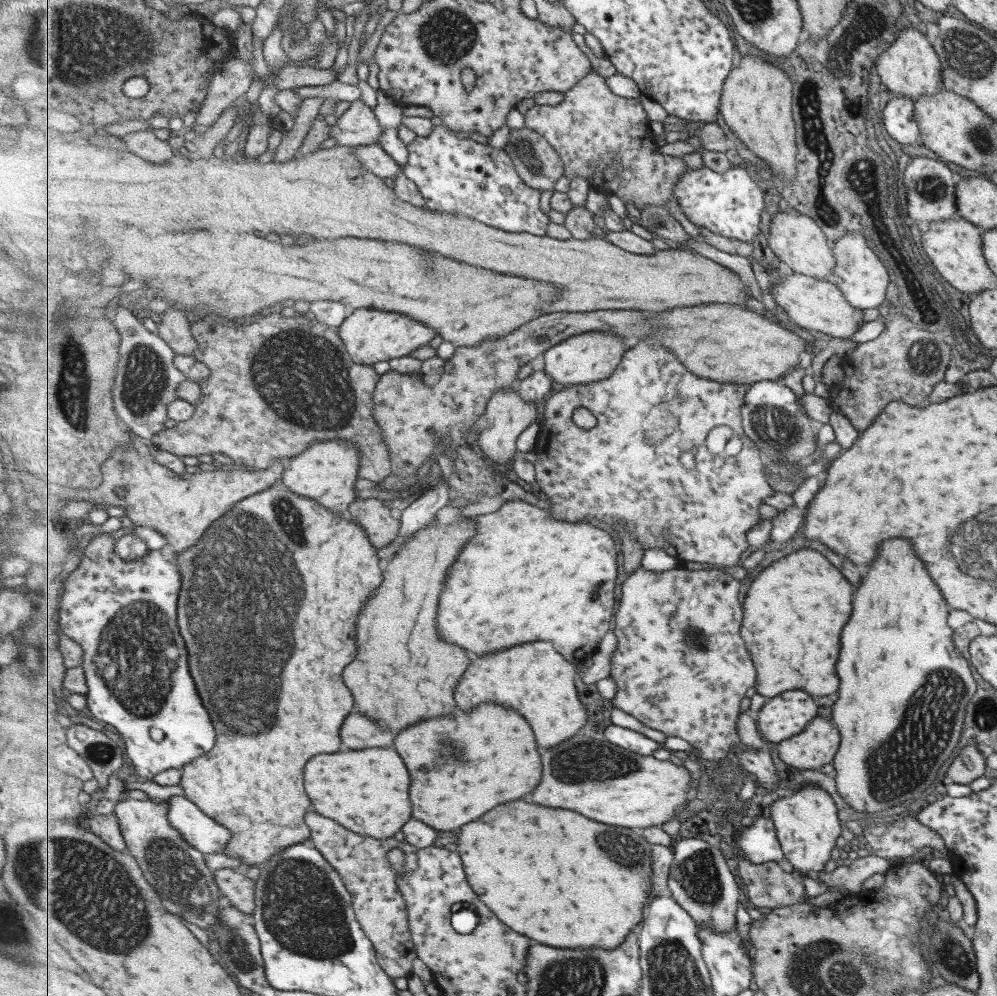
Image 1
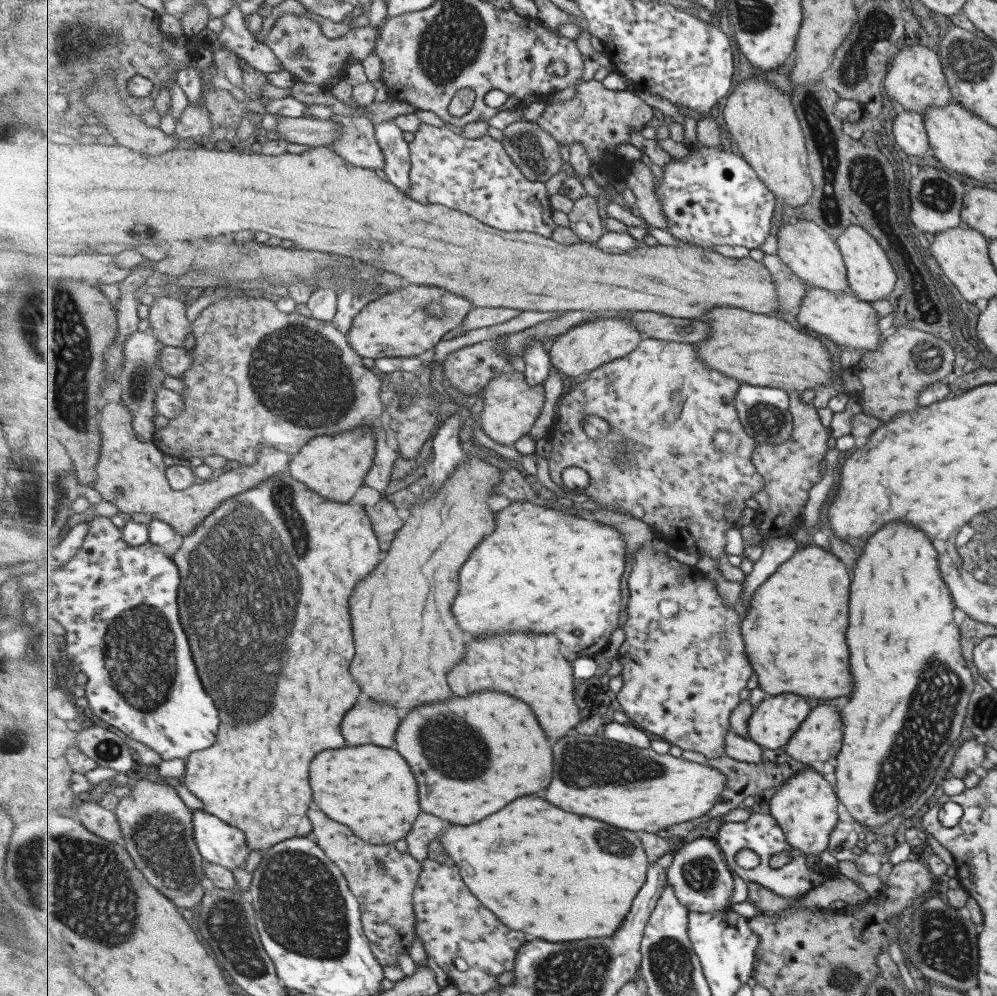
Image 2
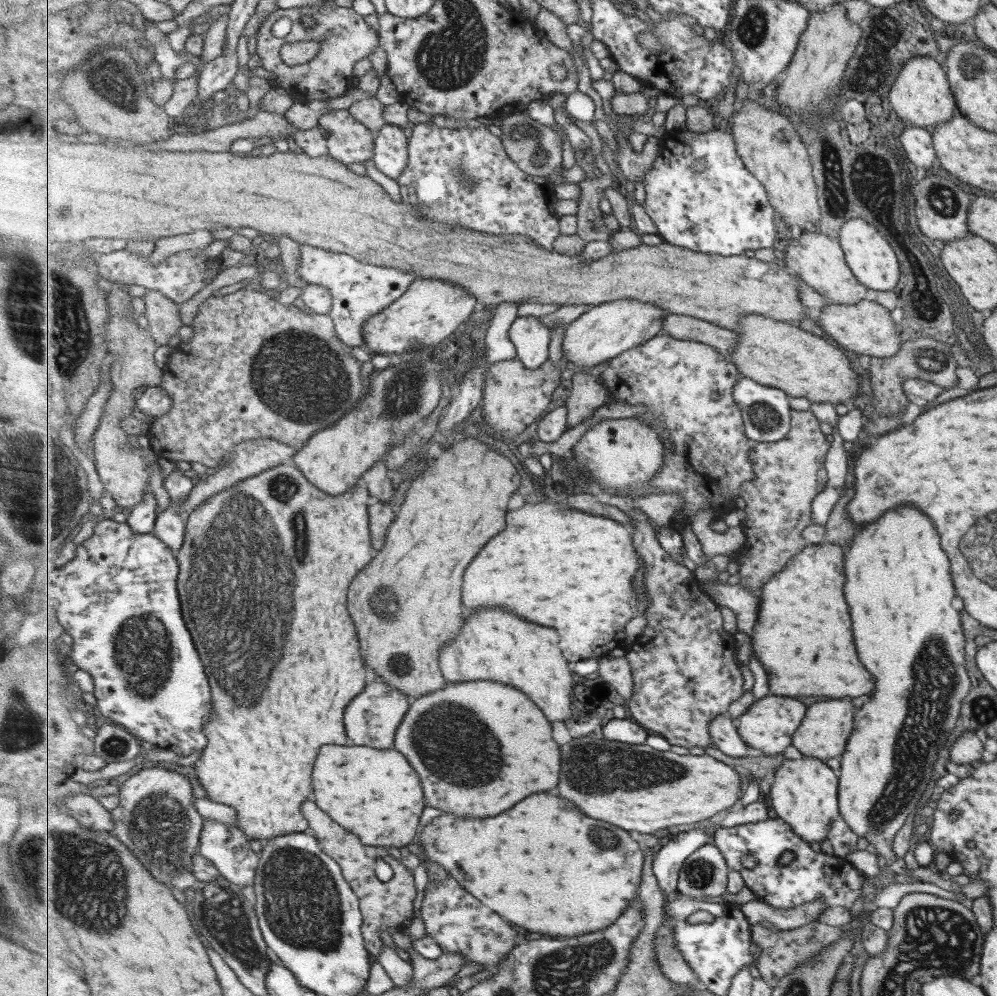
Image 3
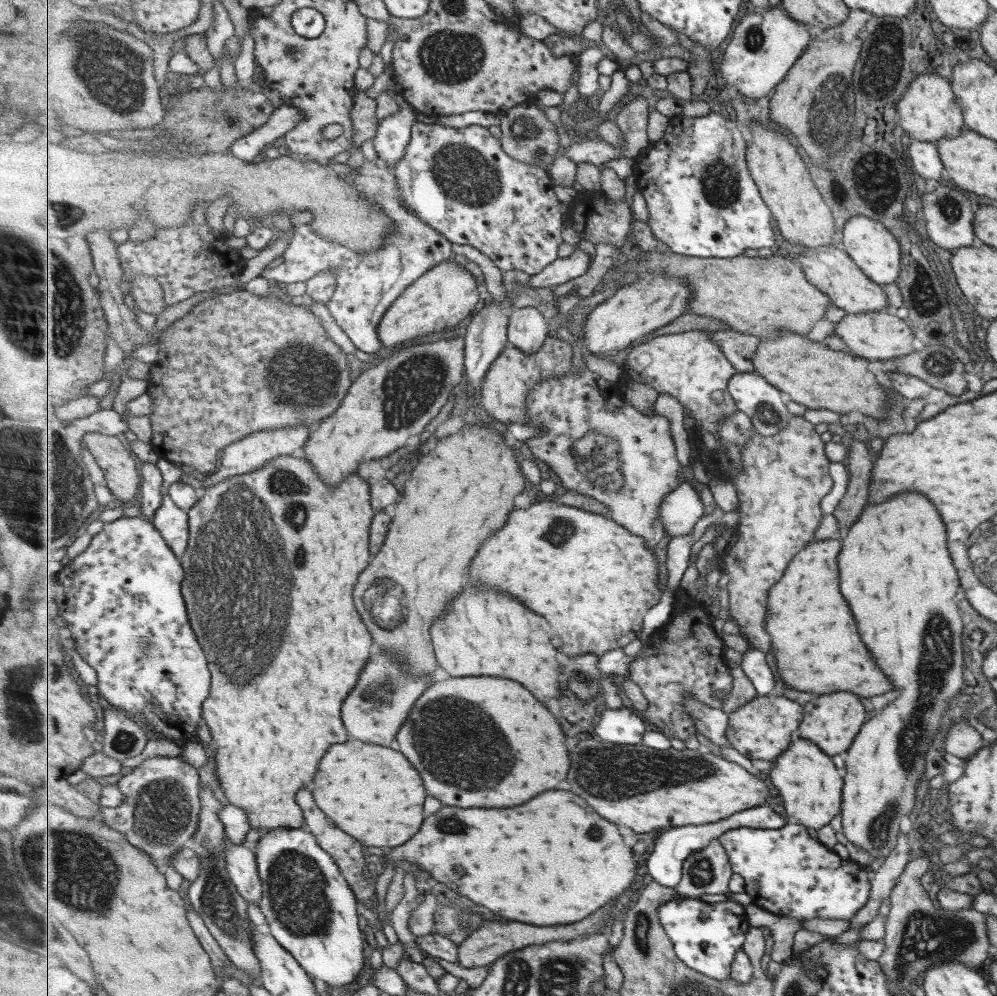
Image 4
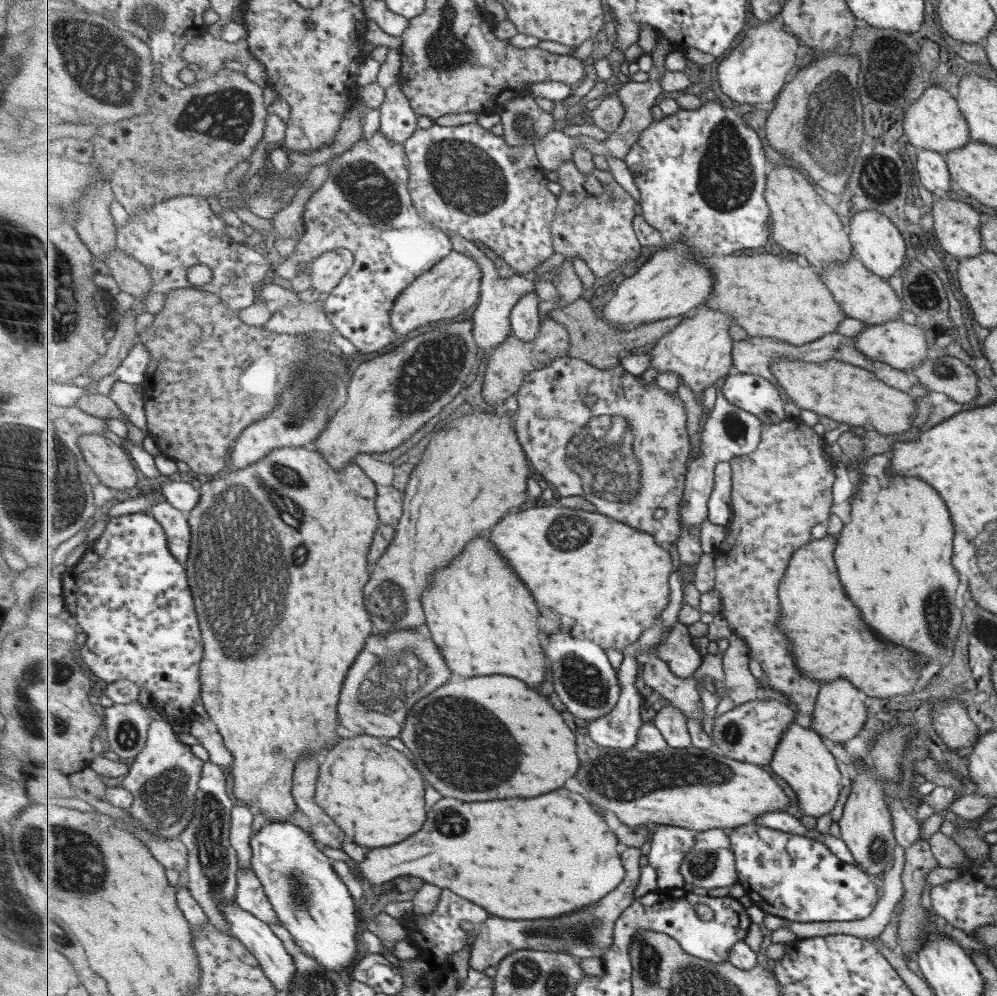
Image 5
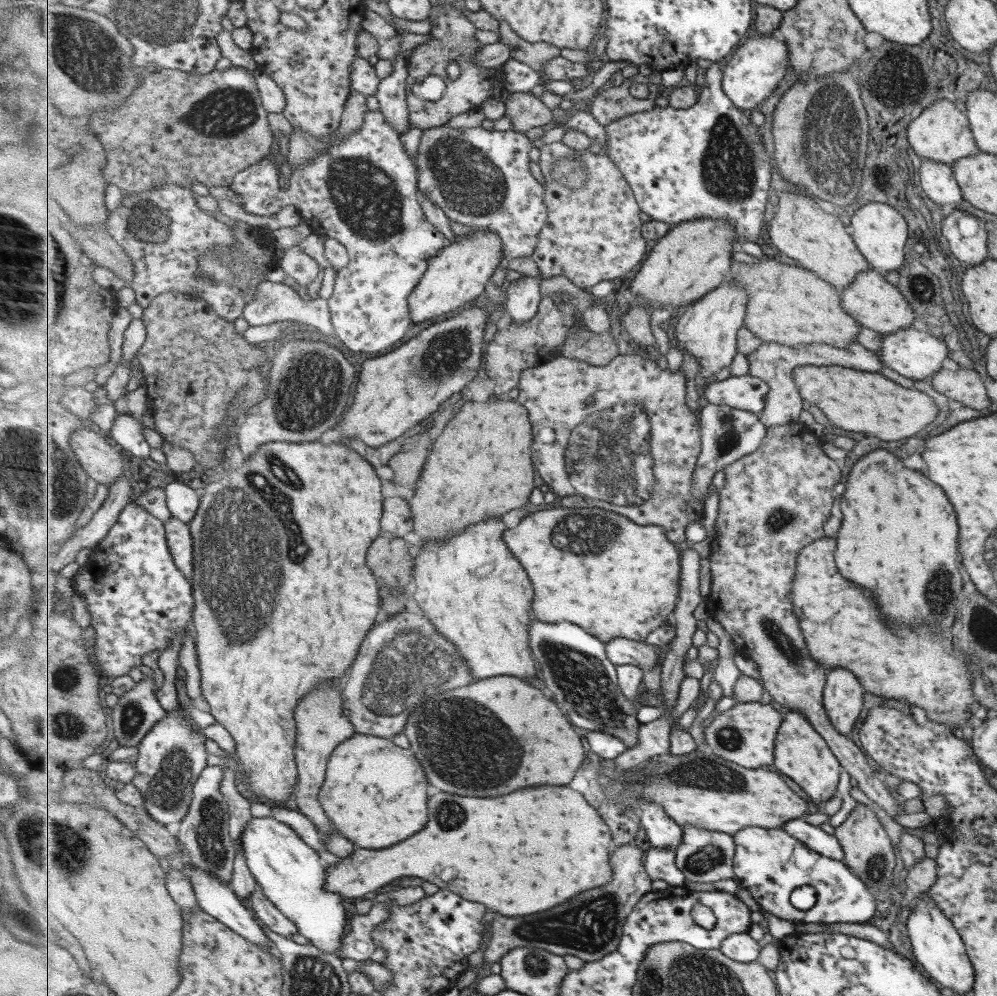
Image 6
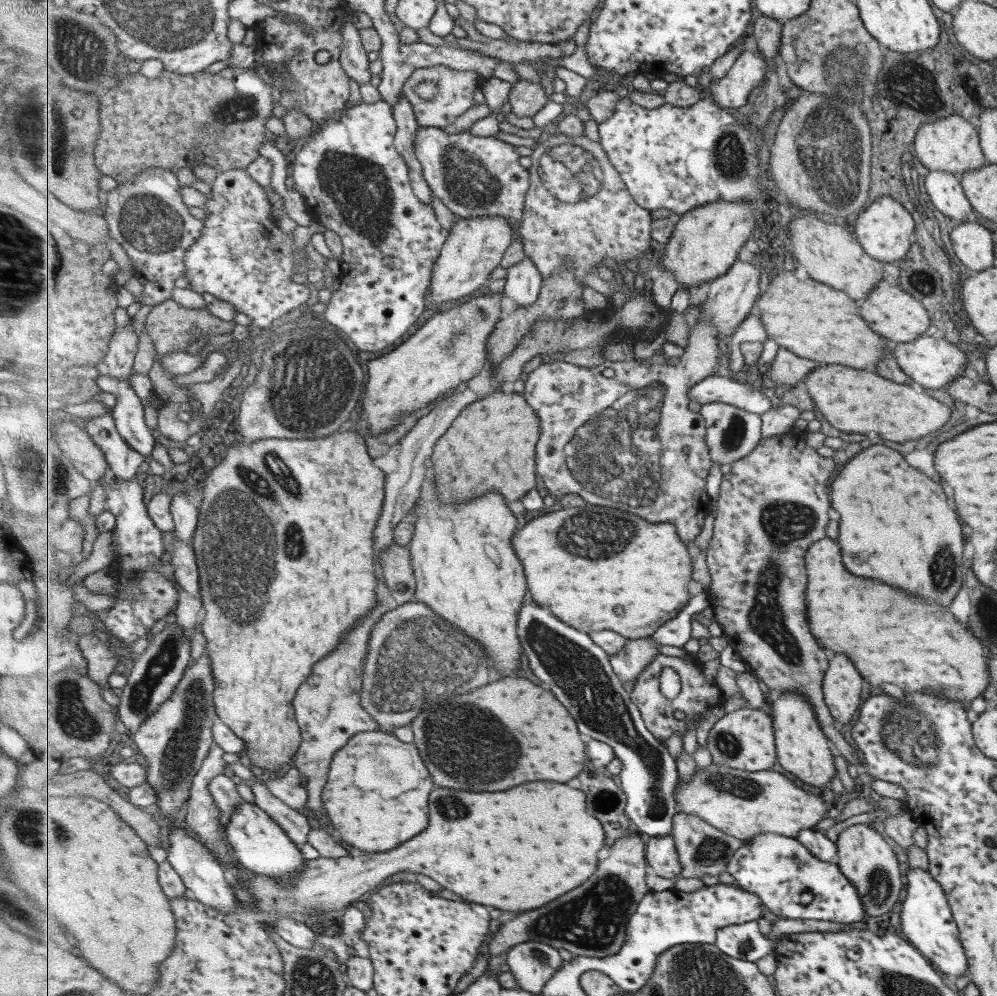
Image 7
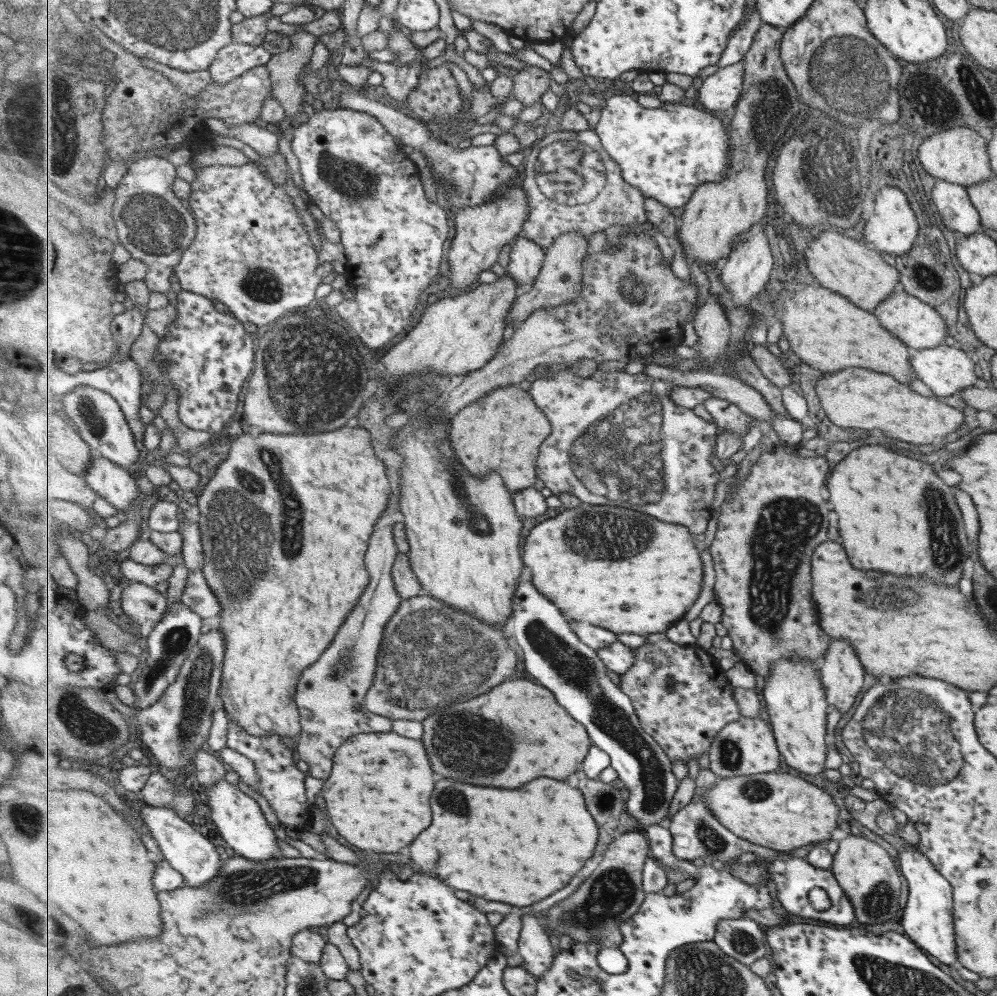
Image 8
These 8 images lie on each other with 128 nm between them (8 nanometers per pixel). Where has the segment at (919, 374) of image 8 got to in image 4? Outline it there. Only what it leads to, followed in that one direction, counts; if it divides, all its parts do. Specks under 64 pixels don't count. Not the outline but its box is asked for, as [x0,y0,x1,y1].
[833,309,914,361]

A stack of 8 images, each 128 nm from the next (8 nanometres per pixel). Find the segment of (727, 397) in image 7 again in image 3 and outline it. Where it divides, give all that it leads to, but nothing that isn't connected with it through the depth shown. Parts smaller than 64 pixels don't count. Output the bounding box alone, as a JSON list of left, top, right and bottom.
[734,376,792,443]

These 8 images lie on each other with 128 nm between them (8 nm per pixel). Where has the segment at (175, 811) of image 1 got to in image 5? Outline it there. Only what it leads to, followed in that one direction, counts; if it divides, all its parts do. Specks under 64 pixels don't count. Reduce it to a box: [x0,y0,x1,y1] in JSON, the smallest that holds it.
[236,866,282,924]

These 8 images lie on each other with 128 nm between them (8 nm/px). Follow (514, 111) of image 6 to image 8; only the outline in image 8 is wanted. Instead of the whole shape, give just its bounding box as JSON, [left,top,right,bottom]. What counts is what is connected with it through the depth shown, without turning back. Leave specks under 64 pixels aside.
[513,66,551,106]

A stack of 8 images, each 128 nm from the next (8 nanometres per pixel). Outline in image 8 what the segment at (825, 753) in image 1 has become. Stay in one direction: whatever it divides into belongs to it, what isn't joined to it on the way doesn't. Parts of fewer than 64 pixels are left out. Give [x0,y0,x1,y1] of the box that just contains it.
[818,640,863,714]

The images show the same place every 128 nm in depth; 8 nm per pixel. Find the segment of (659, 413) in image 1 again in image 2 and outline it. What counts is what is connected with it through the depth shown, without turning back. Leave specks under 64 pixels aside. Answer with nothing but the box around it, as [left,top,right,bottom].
[545,337,766,561]

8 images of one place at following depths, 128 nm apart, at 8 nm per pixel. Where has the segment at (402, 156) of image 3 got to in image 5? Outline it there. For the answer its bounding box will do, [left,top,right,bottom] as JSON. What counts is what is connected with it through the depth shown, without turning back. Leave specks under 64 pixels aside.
[380,80,418,144]

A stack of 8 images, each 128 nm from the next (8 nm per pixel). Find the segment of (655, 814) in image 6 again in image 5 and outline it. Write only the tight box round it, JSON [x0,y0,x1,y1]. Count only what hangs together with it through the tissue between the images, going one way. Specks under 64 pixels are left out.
[647,824,696,888]

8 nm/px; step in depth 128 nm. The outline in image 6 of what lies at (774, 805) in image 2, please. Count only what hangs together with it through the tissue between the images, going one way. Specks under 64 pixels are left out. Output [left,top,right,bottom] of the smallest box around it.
[774,711,839,806]

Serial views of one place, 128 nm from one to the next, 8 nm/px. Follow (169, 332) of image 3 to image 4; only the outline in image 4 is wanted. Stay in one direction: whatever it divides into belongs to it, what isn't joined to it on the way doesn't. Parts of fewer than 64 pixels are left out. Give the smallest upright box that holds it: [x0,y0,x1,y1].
[129,274,167,314]

